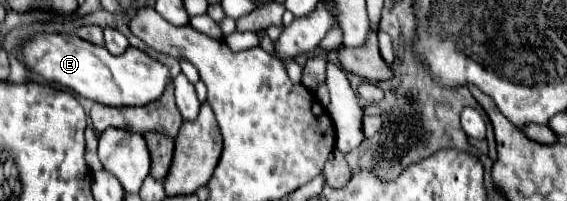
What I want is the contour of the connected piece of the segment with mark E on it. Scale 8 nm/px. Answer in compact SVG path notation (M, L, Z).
M42 33L22 47L24 59L32 71L46 81L54 81L72 89L76 95L108 105L108 107L140 107L148 105L164 93L172 81L170 69L148 57L136 47L128 47L122 55L110 55L106 47L96 47L76 35Z

